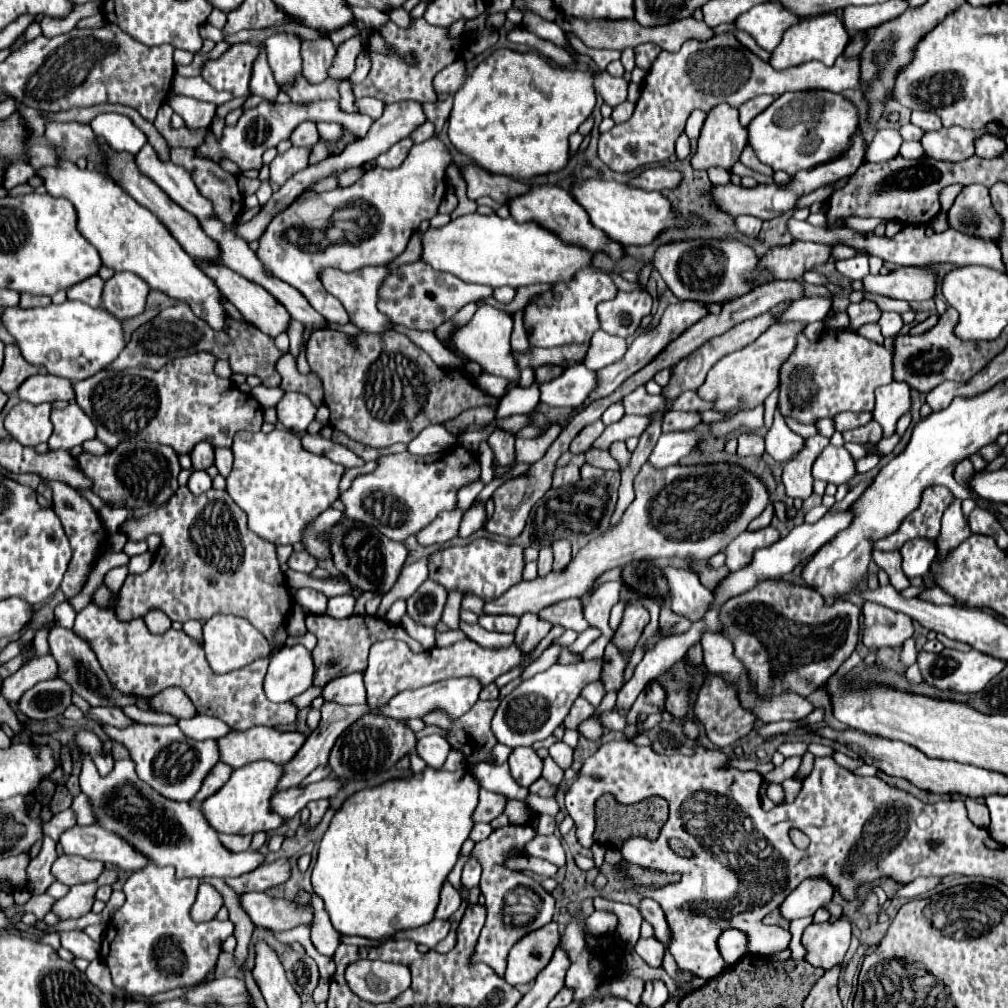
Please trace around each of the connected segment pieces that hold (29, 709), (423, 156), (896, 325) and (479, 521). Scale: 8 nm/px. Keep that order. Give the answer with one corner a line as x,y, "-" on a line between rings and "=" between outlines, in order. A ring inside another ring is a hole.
61,678
39,682
23,694
19,708
33,720
45,720
61,716
73,704
73,688
=
431,138
423,144
415,144
399,168
375,168
365,172
361,180
349,188
337,188
323,194
303,194
285,212
277,214
267,226
265,234
259,238
257,256
265,266
269,266
269,270
273,270
279,280
285,280
297,288
323,318
335,324
347,324
347,310
321,286
321,268
339,266
341,270
357,270
367,264
385,266
395,256
399,256
407,248
413,230
421,222
435,216
447,190
445,172
451,164
453,156
449,148
439,138
-
357,198
375,198
375,204
369,204
373,210
367,222
367,238
359,240
357,244
331,244
327,240
327,228
333,212
353,206
=
883,312
881,320
879,320
879,326
881,326
883,336
897,336
899,330
903,328
903,320
897,312
=
471,506
463,520
461,520
461,526
459,526
459,538
467,538
471,536
473,532
477,532
481,526
485,524
485,506

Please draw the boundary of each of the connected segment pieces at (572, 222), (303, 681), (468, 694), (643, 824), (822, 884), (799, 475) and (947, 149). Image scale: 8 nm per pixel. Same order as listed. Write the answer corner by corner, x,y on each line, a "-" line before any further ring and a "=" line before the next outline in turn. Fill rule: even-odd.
545,184
545,186
533,186
533,190
529,190
529,194
521,196
521,198
513,198
513,202
507,204
511,216
517,220
517,222
527,222
527,220
535,220
539,222
541,226
553,230
555,234
559,234
563,238
563,242
569,242
569,244
579,244
579,246
585,246
593,252
607,252
613,260
619,260
621,254
623,254
623,248
617,244
617,242
609,242
609,238
605,238
605,232
597,230
587,212
573,200
573,196
559,188
559,186
551,186
551,184
=
301,644
283,646
269,662
263,690
271,702
289,702
313,682
313,660
=
449,678
449,680
441,680
437,684
429,684
425,688
417,688
417,690
405,690
397,696
391,698
391,702
387,702
385,706
377,708
375,714
381,714
385,718
397,718
397,720
409,720
409,718
423,718
425,714
429,714
435,708
447,710
447,714
451,718
459,718
463,716
467,710
471,710
471,706
479,700
479,692
481,692
481,684
477,682
477,678
=
605,794
595,802
595,820
595,840
603,846
617,848
617,846
621,846
623,840
627,840
631,836
645,836
649,840
655,840
659,836
659,830
667,822
667,802
659,796
653,796
653,798
647,798
639,804
621,806
615,802
613,796
=
807,878
795,890
789,892
785,902
779,906
781,918
787,922
803,916
813,916
819,906
833,898
833,888
823,878
=
819,434
811,436
805,440
805,446
801,448
801,452
785,464
783,484
785,484
785,494
789,498
805,500
811,496
811,492
813,492
811,466
827,444
829,444
829,438
819,436
=
959,126
953,128
941,128
937,132
927,132
921,138
921,144
925,148
925,154
935,160
947,160
947,162
961,162
965,158
971,158
975,154
975,140
981,134
991,134
989,130
965,130

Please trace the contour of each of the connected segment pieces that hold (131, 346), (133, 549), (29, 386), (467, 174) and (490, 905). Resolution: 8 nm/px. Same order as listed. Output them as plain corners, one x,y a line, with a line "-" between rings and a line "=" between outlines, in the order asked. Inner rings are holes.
179,302
179,304
163,310
157,318
143,324
131,336
125,350
119,354
119,358
109,368
111,370
125,370
125,368
133,368
133,366
145,366
145,368
157,370
177,356
189,356
195,352
217,354
217,358
229,360
233,372
255,374
263,380
265,386
279,386
281,384
281,376
277,374
275,364
277,364
277,358
281,358
281,354
285,354
285,352
281,352
275,346
275,340
271,336
263,334
259,328
251,326
249,322
235,320
231,316
227,316
227,320
225,320
225,330
215,332
205,320
197,318
193,314
193,310
189,308
189,304
185,304
185,302
=
127,540
123,552
127,556
139,556
139,554
145,554
147,552
147,542
145,540
=
35,374
27,378
19,386
19,398
31,404
41,404
41,402
57,402
57,400
75,400
73,392
73,382
67,378
59,378
53,374
=
477,164
459,166
459,172
467,184
467,196
471,200
477,200
481,196
489,196
489,198
505,204
509,198
525,194
529,190
529,184
509,178
509,176
491,174
=
511,824
511,826
505,826
505,828
493,830
493,834
487,840
475,844
473,852
458,859
447,877
447,880
460,891
463,866
469,858
479,858
479,862
483,866
479,888
481,888
483,898
485,898
487,920
485,920
485,926
481,930
473,958
477,962
489,964
497,972
497,976
501,976
501,978
505,974
505,962
507,962
509,950
513,948
513,942
517,942
517,938
523,938
525,934
549,924
551,918
553,918
553,908
555,908
553,896
547,890
543,890
543,886
537,880
533,880
533,878
529,878
521,872
507,870
503,866
505,864
505,852
509,848
515,848
515,850
521,852
521,848
525,848
525,844
533,836
535,836
535,832
527,824
525,826
513,826
-
519,888
521,888
521,892
519,892

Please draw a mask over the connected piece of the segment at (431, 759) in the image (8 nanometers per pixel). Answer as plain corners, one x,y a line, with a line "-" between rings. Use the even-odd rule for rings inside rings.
431,734
431,736
425,736
417,742
417,754
427,762
427,766
431,768
441,768
447,760
447,754
449,754
449,742
439,736
439,734

